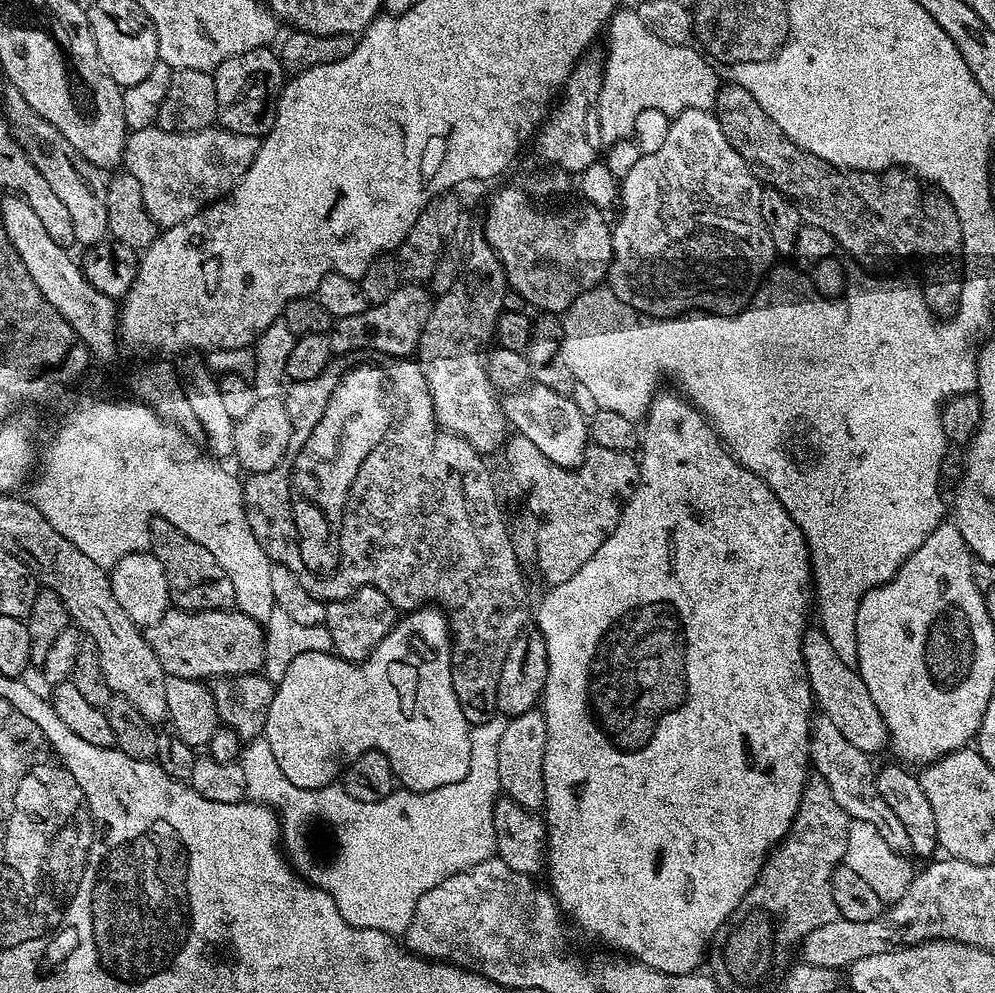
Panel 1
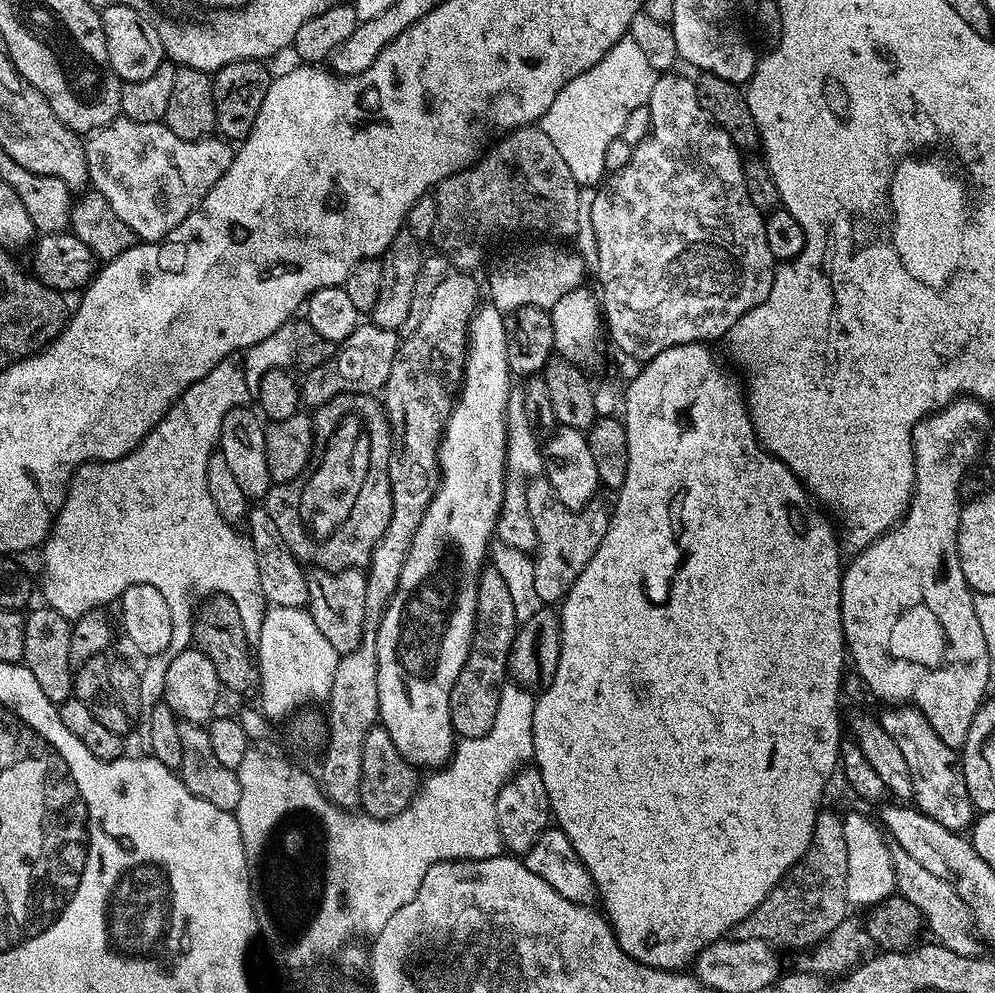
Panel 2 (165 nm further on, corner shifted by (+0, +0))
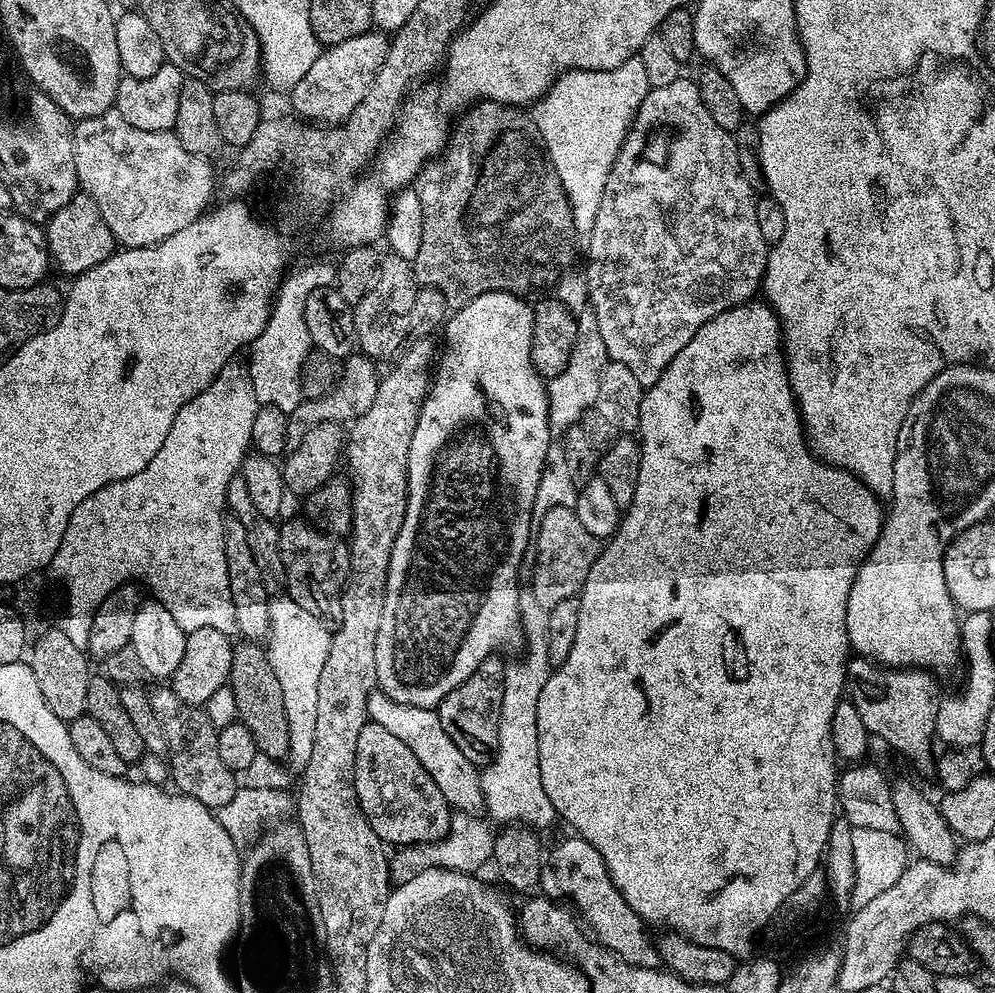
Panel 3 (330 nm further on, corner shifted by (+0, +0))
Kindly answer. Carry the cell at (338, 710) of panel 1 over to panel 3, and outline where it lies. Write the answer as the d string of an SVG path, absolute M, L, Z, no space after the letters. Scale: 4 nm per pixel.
M491 292L490 294L482 294L482 298L474 298L474 302L464 304L460 308L455 309L449 315L446 323L443 325L442 333L444 332L444 353L440 356L440 361L435 361L434 375L431 377L428 385L428 395L424 398L424 403L420 406L418 414L418 426L414 426L414 434L410 438L410 462L408 463L408 501L406 502L406 514L402 518L402 530L398 530L398 538L394 542L394 550L390 554L390 570L388 571L388 581L386 582L386 606L382 606L382 623L378 626L378 642L376 643L376 683L379 691L386 693L390 698L394 698L394 702L402 702L410 706L422 706L423 708L436 708L440 700L446 698L450 694L450 690L466 679L470 678L478 666L488 656L499 653L499 648L504 648L507 644L512 644L521 639L520 631L520 612L519 612L519 596L521 594L521 577L520 566L525 563L526 556L524 551L529 551L530 537L533 535L534 528L530 523L524 524L524 515L528 512L528 507L532 503L537 503L538 486L542 471L545 464L548 463L550 448L548 443L554 435L553 429L548 421L548 390L545 381L542 379L539 372L536 371L530 358L530 342L532 341L532 309L531 303L527 304L527 299L521 298L514 292Z

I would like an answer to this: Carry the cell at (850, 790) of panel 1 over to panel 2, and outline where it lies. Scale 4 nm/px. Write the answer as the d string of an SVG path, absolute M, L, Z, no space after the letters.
M893 847L892 861L894 862L894 874L896 875L896 892L905 896L914 906L918 906L923 923L932 930L935 939L942 947L954 950L958 955L977 955L978 940L975 935L970 934L970 913L965 908L962 898L942 878L937 878L926 870L917 859L912 858L906 850Z

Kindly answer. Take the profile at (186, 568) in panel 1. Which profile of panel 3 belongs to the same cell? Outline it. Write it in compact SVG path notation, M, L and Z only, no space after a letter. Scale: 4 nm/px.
M254 642L233 643L232 661L227 687L232 689L237 707L236 720L254 734L259 755L279 761L290 746L290 730L286 726L286 706L282 703L282 686L268 661L268 653Z

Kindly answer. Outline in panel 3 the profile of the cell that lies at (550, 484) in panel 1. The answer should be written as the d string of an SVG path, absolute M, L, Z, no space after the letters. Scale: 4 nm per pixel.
M559 506L545 511L542 516L540 525L537 523L534 528L536 560L532 564L530 591L542 607L550 609L579 593L586 582L586 574L590 574L590 566L594 566L600 556L602 544L590 530L586 530L586 526L582 526L582 522L578 522L571 507Z

